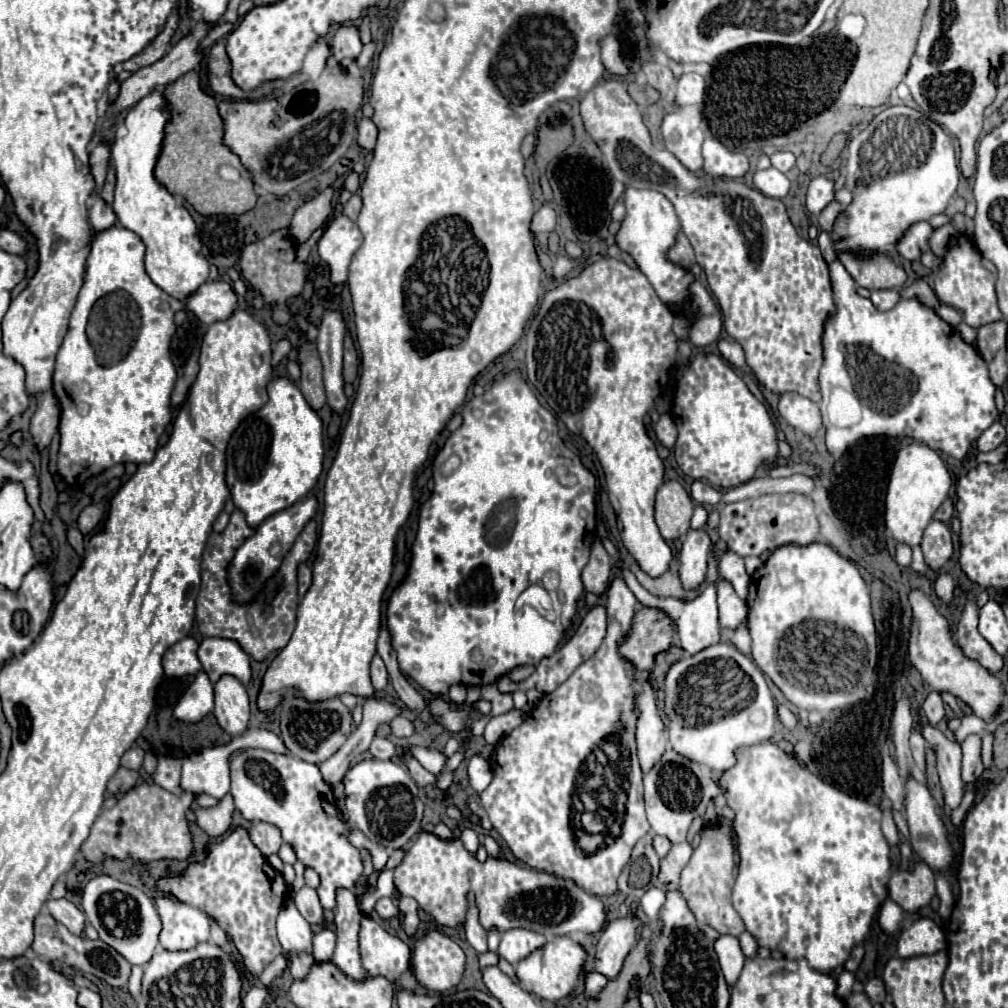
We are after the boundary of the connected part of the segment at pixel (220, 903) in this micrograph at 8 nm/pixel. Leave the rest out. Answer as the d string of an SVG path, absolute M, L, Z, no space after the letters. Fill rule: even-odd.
M235 828L221 844L213 844L203 864L191 864L179 878L159 880L159 888L207 912L233 938L249 972L261 974L267 964L285 954L275 934L275 918L283 906L287 886L283 876L253 846L245 828Z

